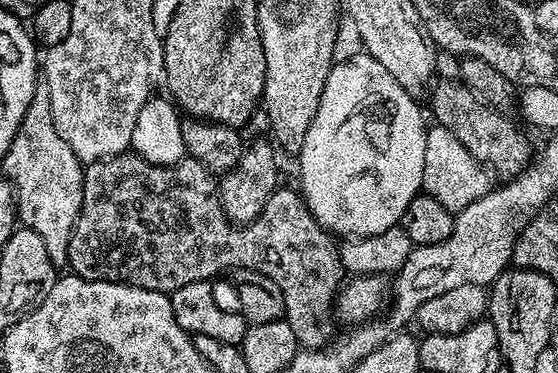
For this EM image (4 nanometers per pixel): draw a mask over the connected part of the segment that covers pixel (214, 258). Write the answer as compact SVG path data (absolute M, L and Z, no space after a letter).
M134 151L119 153L116 157L108 157L105 161L92 161L84 168L81 211L77 223L73 227L73 235L69 235L67 265L74 276L82 277L85 281L115 281L118 285L132 285L138 289L148 289L168 295L176 293L177 290L189 283L211 281L218 273L223 273L226 269L228 271L248 269L257 271L261 275L269 275L269 279L273 279L273 283L277 283L277 287L281 287L281 295L285 295L283 316L289 323L289 327L293 327L293 335L297 335L300 350L323 349L332 340L333 302L339 291L339 286L345 280L345 270L339 258L339 245L336 238L317 223L317 219L307 209L307 202L296 190L294 193L293 190L286 189L286 187L276 189L275 194L269 199L269 203L265 203L265 211L261 211L261 215L257 215L257 219L253 219L248 225L236 225L225 215L225 211L221 207L219 182L216 174L208 171L197 159L184 156L183 160L178 161L176 165L154 165Z

